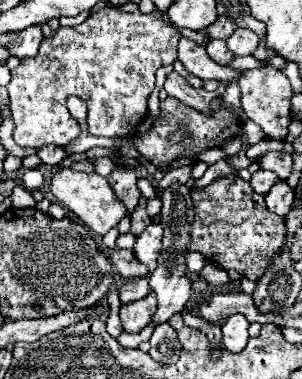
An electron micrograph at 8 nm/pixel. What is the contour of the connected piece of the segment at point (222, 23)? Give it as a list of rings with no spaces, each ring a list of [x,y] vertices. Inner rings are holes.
[[[220,16],[212,26],[206,28],[206,34],[208,34],[208,38],[222,38],[222,40],[226,40],[234,30],[236,30],[236,26],[228,18]]]

